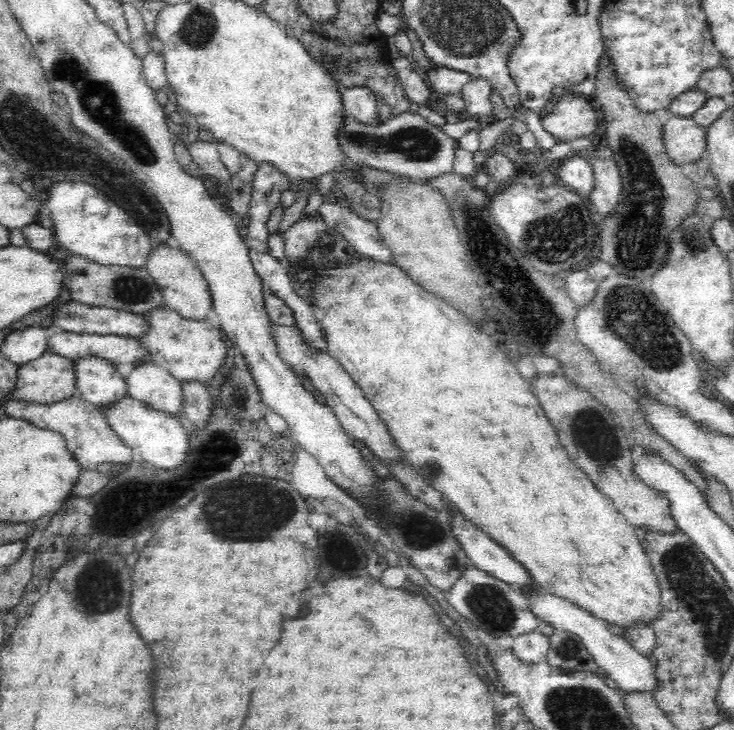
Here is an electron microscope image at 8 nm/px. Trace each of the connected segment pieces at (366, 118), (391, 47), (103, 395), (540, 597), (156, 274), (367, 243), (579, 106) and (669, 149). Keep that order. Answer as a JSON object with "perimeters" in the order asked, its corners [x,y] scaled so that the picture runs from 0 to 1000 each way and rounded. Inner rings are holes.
{"perimeters":[[[[478,118],[465,123],[469,152],[474,159],[504,170],[514,162],[514,137],[510,126],[497,118]]],[[[537,49],[526,52],[526,63],[533,89],[541,99],[553,134],[560,141],[569,142],[569,145],[580,145],[586,140],[589,121],[583,121],[583,115],[572,104],[561,81],[545,74],[545,68],[540,66],[540,52]]],[[[109,490],[105,500],[104,544],[138,563],[155,559],[158,551],[176,542],[172,519],[155,500],[139,490]]],[[[752,812],[714,815],[719,818],[722,834],[725,834],[730,847],[741,849],[757,864],[774,864],[790,871],[801,893],[809,900],[812,910],[823,921],[828,922],[828,926],[843,940],[846,948],[881,948],[891,952],[894,945],[899,945],[891,905],[873,896],[850,873],[835,868],[823,849],[805,842],[800,836],[790,833],[790,829],[778,822],[771,822],[768,818],[757,816]]],[[[217,333],[202,351],[199,368],[210,379],[226,421],[237,423],[253,438],[282,438],[290,422],[283,385],[271,364],[245,338],[236,333]]],[[[462,262],[452,274],[441,274],[433,289],[446,314],[452,314],[497,352],[534,360],[533,342],[522,333],[514,305],[490,299]]],[[[772,127],[760,136],[737,170],[760,195],[777,195],[793,186],[809,186],[815,175],[815,159],[804,136]]],[[[941,160],[909,162],[902,173],[902,190],[907,208],[920,225],[947,225],[962,214],[963,179]]]]}

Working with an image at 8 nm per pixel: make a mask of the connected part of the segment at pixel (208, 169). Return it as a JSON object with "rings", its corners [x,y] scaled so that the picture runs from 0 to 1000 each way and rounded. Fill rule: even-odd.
{"rings":[[[267,192],[256,199],[256,205],[277,240],[290,240],[301,251],[311,251],[315,247],[316,240],[311,229],[302,225],[293,196]]]}

